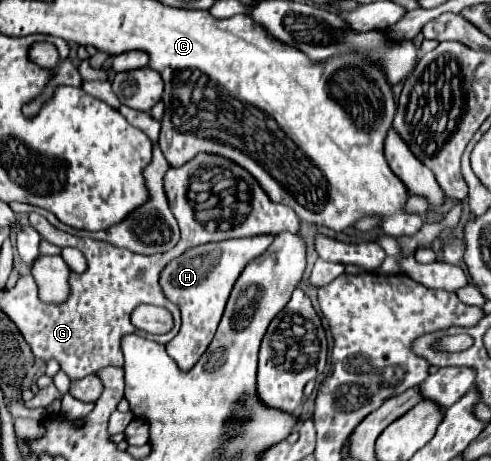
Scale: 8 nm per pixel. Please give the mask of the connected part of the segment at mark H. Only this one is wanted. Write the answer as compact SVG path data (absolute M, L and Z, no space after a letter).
M274 235L204 243L188 249L186 253L182 253L182 257L176 257L174 261L170 261L170 265L162 269L160 289L166 295L166 299L178 305L182 313L180 333L170 343L166 343L166 351L182 371L190 371L198 363L204 349L210 345L220 323L222 309L226 305L226 297L230 295L230 289L234 287L238 273L242 273L242 269L246 267L246 261L252 261L254 257L264 253L272 239Z

